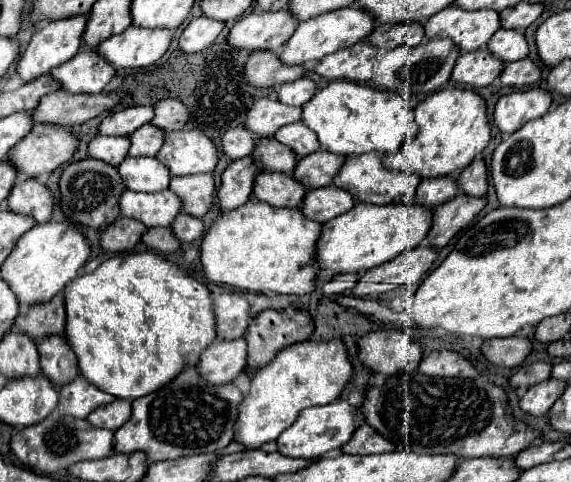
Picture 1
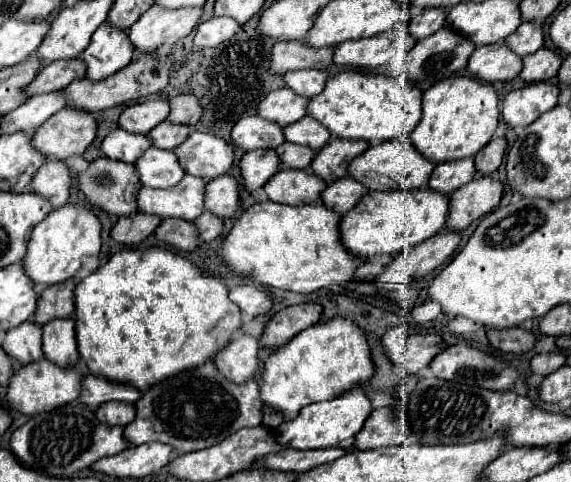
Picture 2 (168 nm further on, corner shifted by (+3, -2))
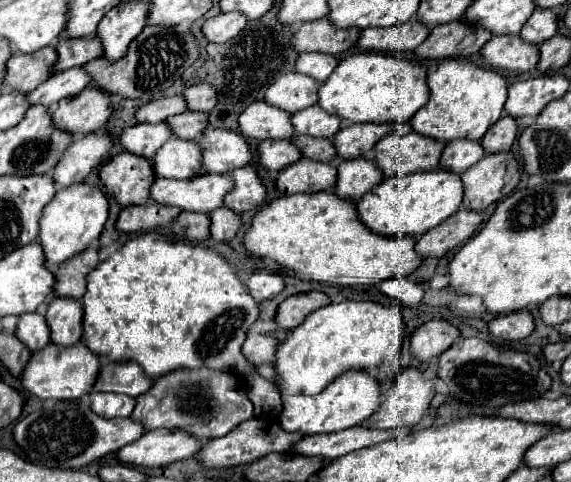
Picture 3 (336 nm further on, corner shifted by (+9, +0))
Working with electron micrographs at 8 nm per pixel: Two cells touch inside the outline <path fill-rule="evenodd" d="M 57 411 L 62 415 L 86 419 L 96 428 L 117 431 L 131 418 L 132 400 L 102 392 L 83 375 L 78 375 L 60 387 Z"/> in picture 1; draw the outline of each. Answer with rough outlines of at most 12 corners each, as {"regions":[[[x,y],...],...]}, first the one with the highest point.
{"regions":[[[83,375],[60,387],[59,413],[86,419],[116,400]],[[116,398],[87,416],[117,431],[132,415],[132,400]]]}

